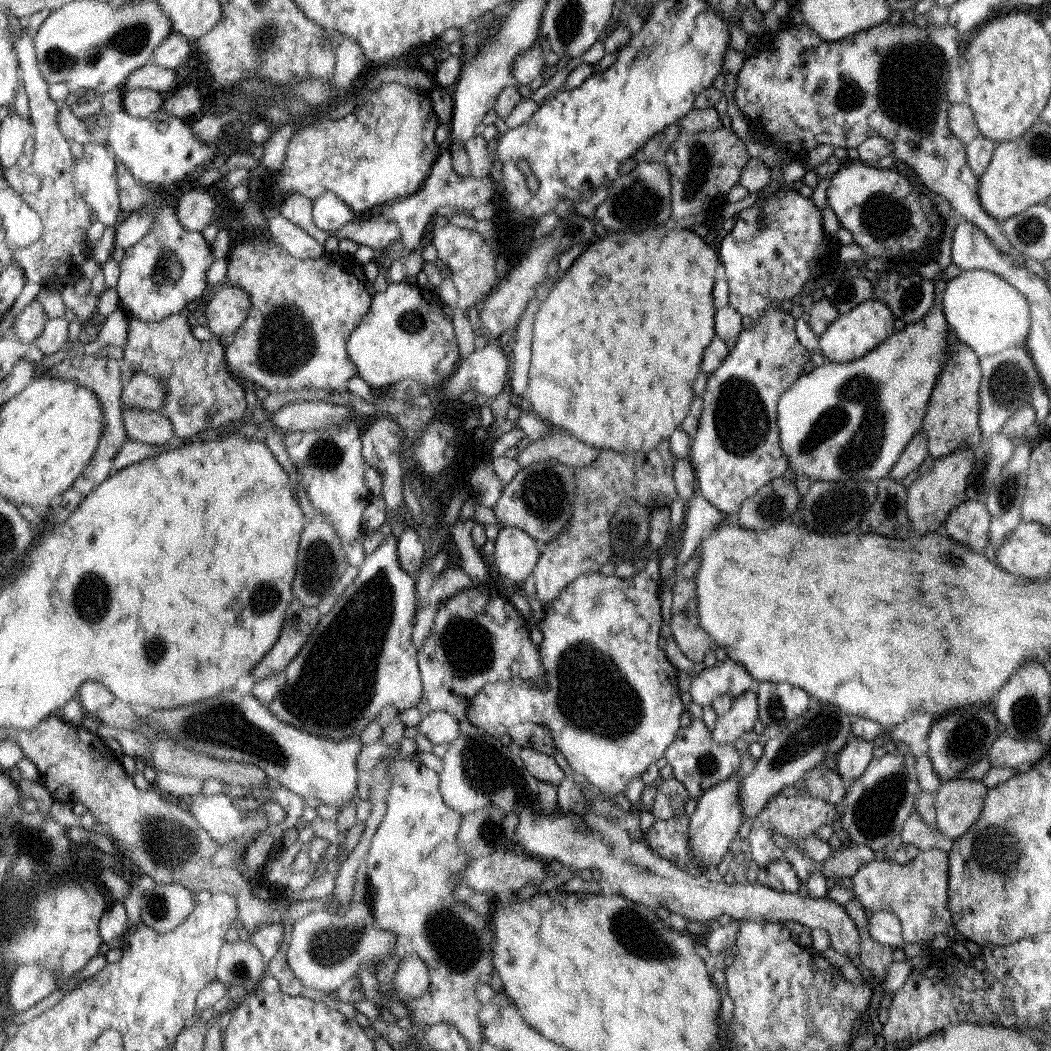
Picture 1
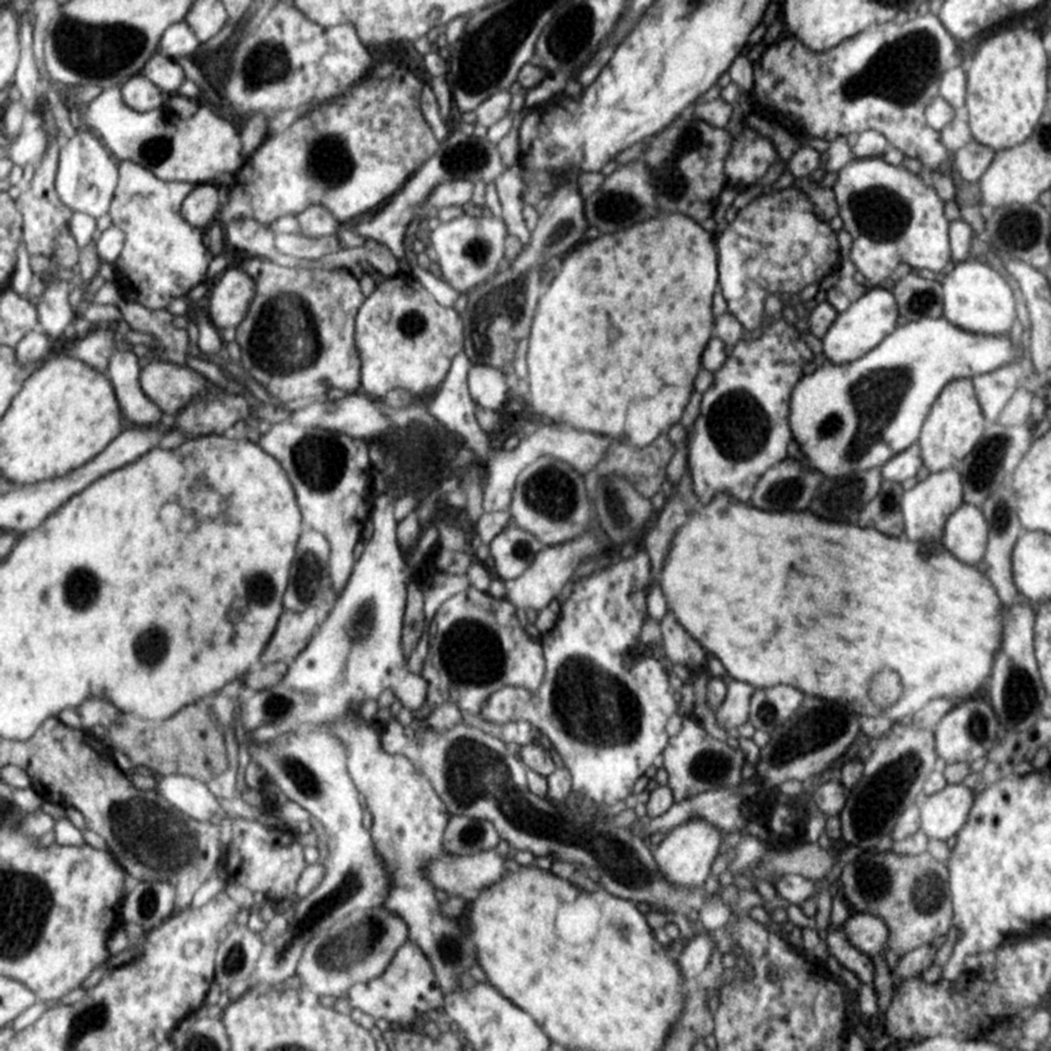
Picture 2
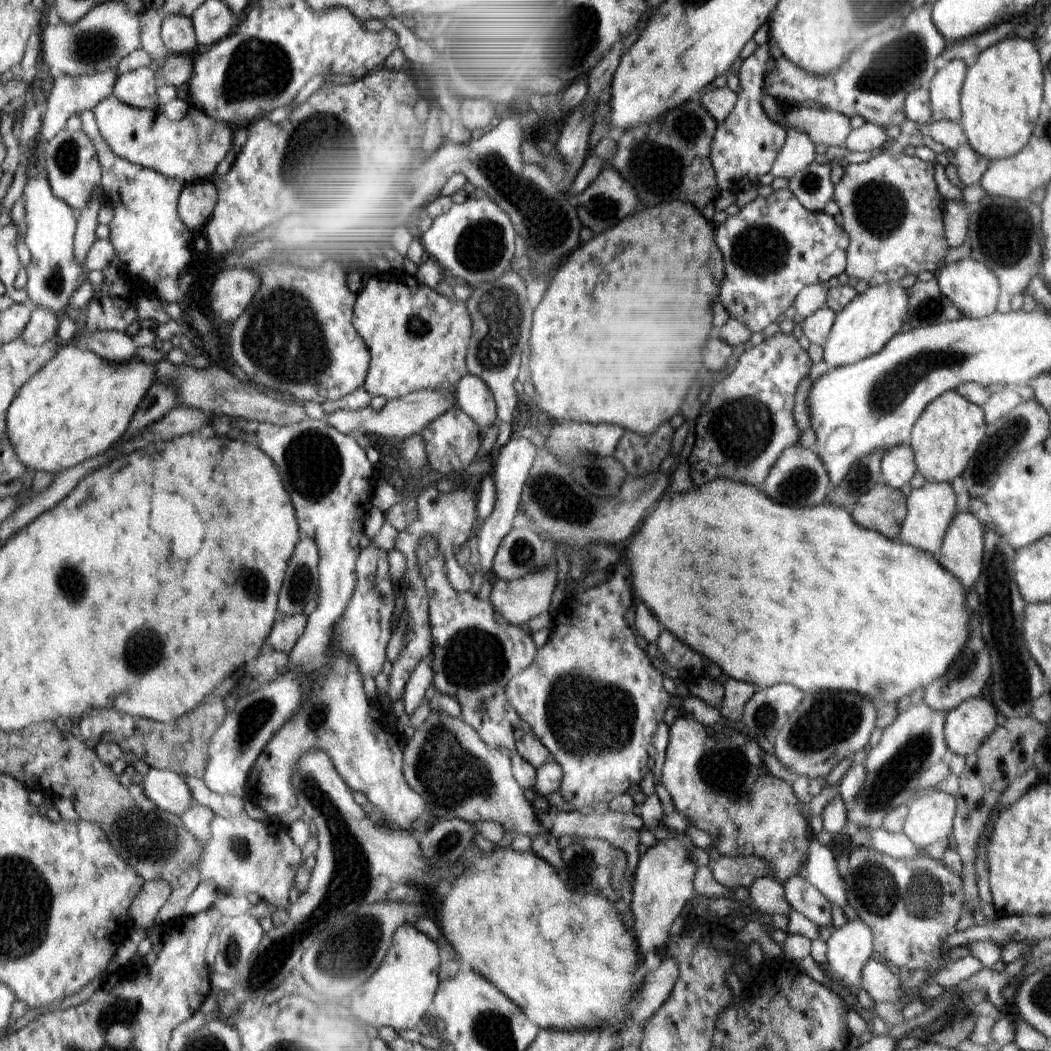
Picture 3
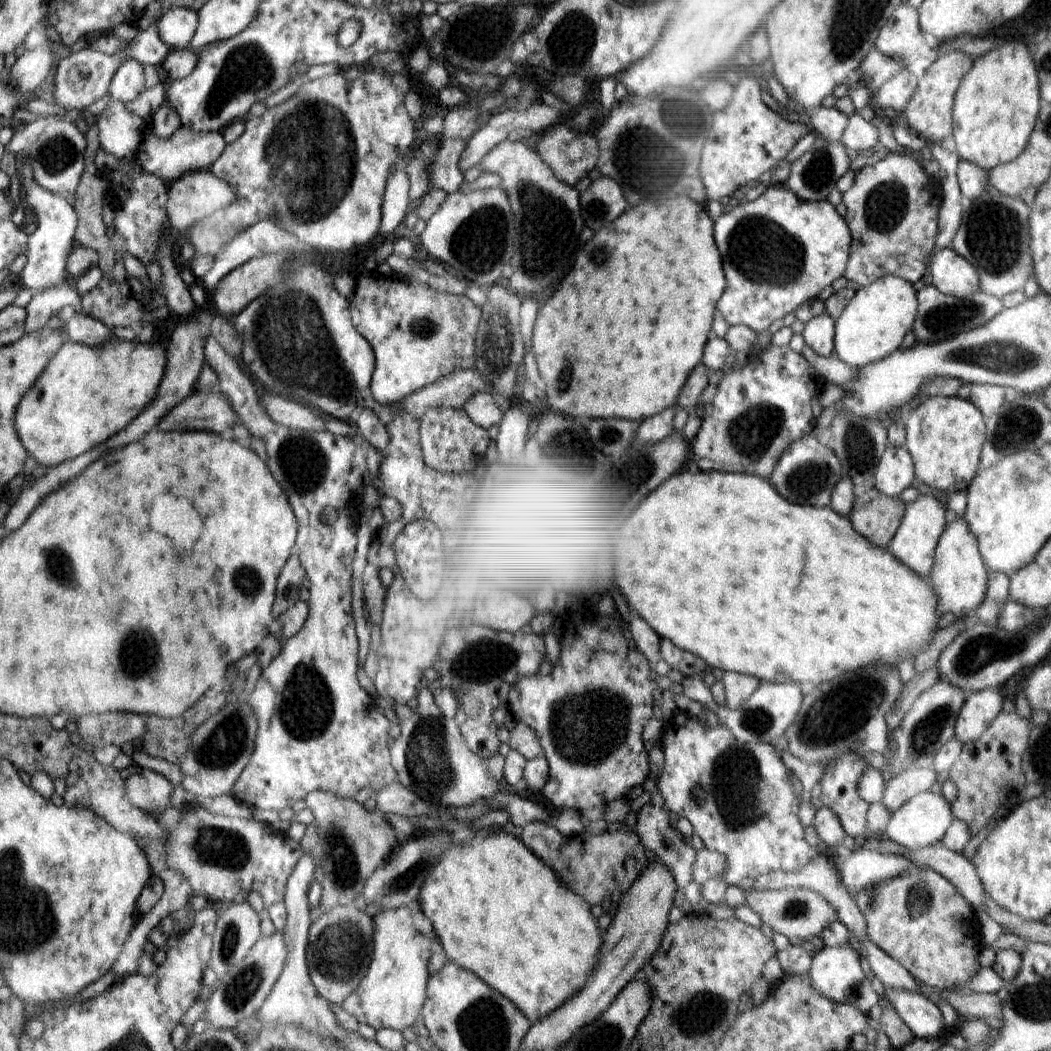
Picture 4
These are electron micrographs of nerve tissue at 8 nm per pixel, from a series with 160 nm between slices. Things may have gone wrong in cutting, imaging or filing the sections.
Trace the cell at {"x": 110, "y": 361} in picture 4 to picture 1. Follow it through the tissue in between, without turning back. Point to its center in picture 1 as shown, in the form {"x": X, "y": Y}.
{"x": 45, "y": 436}

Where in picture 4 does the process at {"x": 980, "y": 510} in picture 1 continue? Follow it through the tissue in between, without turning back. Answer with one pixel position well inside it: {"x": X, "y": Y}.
{"x": 959, "y": 577}

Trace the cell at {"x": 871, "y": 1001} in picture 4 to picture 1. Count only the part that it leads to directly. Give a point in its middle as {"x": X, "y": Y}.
{"x": 886, "y": 928}

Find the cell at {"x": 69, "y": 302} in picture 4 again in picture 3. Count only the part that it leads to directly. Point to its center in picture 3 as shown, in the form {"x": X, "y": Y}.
{"x": 44, "y": 325}

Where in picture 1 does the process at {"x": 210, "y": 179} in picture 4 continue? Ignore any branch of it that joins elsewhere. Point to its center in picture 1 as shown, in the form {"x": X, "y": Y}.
{"x": 195, "y": 209}

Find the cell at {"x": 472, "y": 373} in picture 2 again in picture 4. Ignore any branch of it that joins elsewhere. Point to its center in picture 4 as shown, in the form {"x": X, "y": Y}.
{"x": 483, "y": 412}

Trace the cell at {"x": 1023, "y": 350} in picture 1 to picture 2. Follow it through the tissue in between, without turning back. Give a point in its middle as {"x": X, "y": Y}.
{"x": 995, "y": 389}

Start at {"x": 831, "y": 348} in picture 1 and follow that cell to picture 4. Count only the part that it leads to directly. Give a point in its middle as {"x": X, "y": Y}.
{"x": 873, "y": 326}

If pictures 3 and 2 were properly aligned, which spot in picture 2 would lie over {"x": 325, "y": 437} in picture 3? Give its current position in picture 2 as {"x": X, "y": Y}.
{"x": 325, "y": 437}

